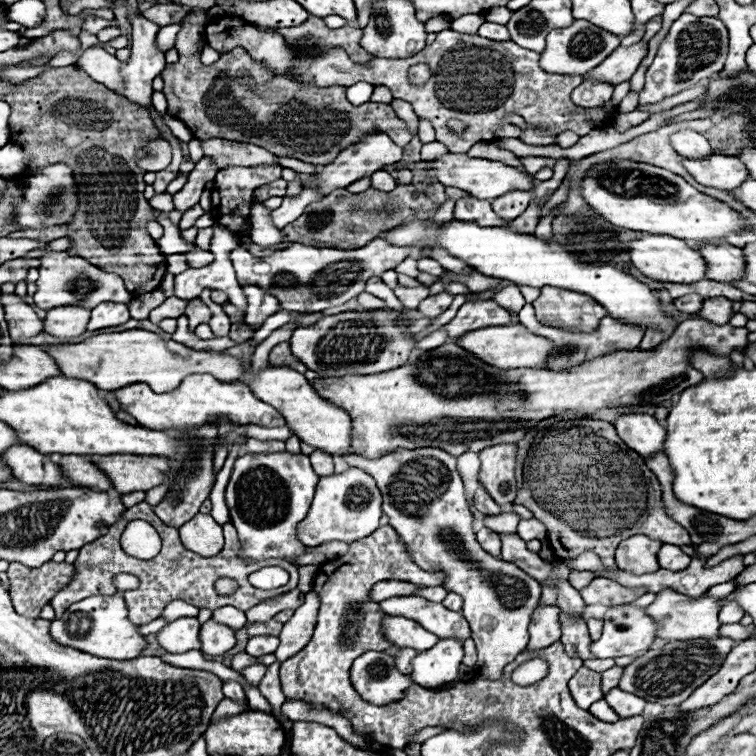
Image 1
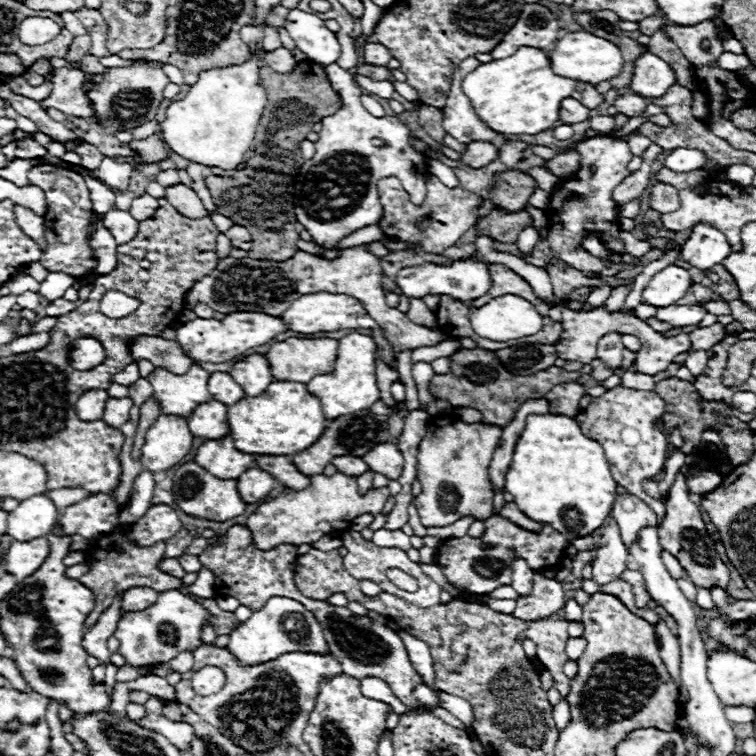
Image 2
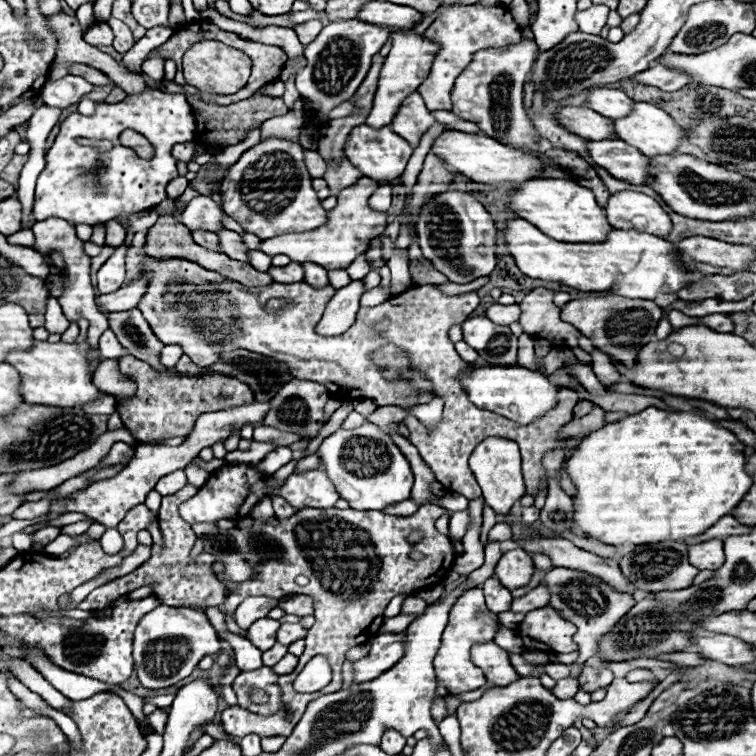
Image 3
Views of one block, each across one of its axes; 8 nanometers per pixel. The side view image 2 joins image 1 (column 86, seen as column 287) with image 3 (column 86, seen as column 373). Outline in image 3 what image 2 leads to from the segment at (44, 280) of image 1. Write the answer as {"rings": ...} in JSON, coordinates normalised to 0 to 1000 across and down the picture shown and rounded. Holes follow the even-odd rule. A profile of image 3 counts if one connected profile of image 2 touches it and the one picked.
{"rings":[[[63,288],[63,291],[56,291],[56,294],[48,294],[42,299],[42,307],[48,312],[48,323],[45,323],[45,331],[53,333],[56,339],[61,339],[63,333],[79,333],[82,341],[85,341],[85,360],[82,360],[82,368],[85,368],[85,384],[82,384],[82,392],[77,394],[87,421],[93,426],[101,426],[106,421],[116,421],[119,423],[119,431],[116,434],[116,452],[122,458],[119,466],[119,492],[123,496],[127,487],[135,478],[135,474],[128,466],[132,444],[138,437],[143,437],[143,421],[138,418],[138,414],[132,413],[127,407],[127,389],[124,389],[124,378],[122,378],[122,370],[119,370],[119,339],[111,336],[111,320],[106,320],[106,315],[101,315],[101,307],[98,307],[98,299],[90,296],[87,291],[79,291],[79,288]]]}

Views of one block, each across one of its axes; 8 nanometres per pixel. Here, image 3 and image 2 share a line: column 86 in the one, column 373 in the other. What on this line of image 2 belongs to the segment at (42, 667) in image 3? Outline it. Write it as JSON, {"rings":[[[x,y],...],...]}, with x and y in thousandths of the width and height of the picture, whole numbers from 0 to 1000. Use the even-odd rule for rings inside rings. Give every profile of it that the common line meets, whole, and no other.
{"rings":[[[489,894],[489,897],[476,899],[476,913],[479,913],[479,918],[487,921],[487,923],[497,923],[497,926],[505,926],[505,929],[516,931],[519,939],[521,939],[526,947],[542,942],[542,937],[534,934],[534,931],[519,918],[519,913],[513,910],[513,905],[511,905],[508,899],[503,899],[503,897],[492,897],[492,894]]]}

